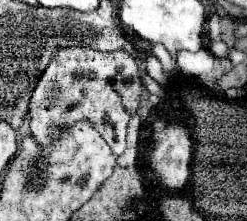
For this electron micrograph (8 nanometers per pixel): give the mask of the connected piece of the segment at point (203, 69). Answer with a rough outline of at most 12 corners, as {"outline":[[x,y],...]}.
{"outline":[[202,48],[196,54],[178,52],[176,64],[186,76],[210,74],[214,56]]}

